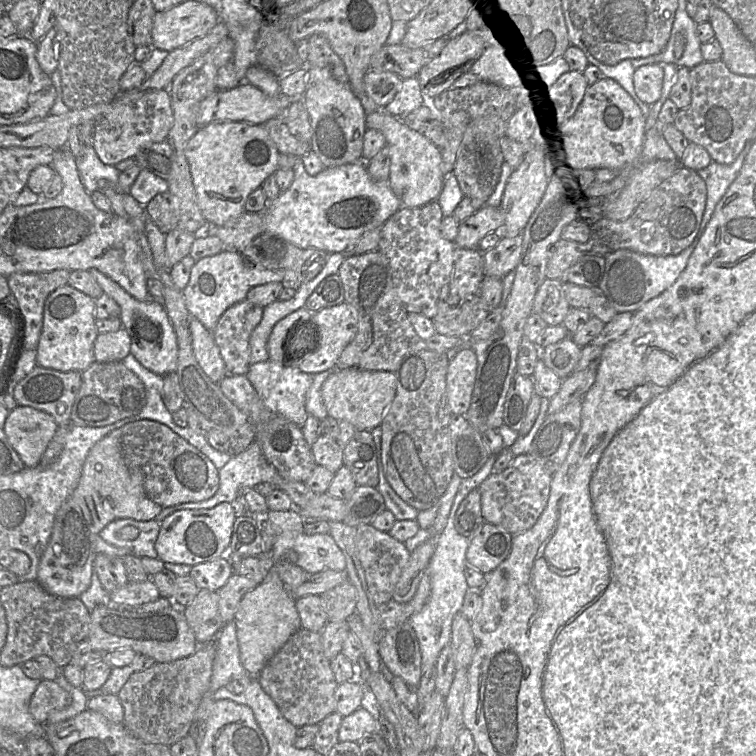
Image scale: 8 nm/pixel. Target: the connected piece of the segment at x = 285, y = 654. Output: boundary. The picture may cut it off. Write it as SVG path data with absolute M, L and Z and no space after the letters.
M300 628L271 658L258 676L262 689L278 706L281 714L296 728L319 725L335 711L335 680L330 661L324 654L322 635Z

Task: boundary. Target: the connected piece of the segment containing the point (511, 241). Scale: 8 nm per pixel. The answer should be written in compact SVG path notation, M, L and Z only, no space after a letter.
M522 234L502 237L497 245L483 252L484 275L503 278L515 270L522 252Z

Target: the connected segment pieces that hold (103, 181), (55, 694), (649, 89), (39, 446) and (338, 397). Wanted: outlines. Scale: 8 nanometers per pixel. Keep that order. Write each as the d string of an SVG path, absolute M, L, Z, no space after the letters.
M92 144L84 145L82 155L76 158L80 179L86 191L91 194L101 190L108 183L118 189L120 171L114 165L103 163Z
M42 679L31 699L29 712L38 723L45 724L50 713L69 706L71 698L55 680Z
M648 64L636 68L633 83L637 96L651 106L661 96L663 77L664 68L661 64Z
M17 406L9 412L3 430L26 467L39 465L58 425L46 412Z
M358 368L334 369L321 387L327 414L338 421L350 422L356 430L371 431L381 425L383 416L396 394L396 376L390 371Z

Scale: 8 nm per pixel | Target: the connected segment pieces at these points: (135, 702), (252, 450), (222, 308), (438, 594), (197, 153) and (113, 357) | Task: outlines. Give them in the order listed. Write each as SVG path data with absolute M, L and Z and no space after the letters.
M215 641L200 645L191 656L172 662L157 663L147 670L134 672L118 698L124 710L124 725L143 744L171 746L189 734L195 712L210 688Z
M254 441L244 452L233 455L231 459L219 470L219 488L208 500L200 502L182 503L175 506L163 508L155 520L161 523L166 517L179 510L210 509L222 502L234 503L239 496L254 488L257 484L267 482L279 487L284 480L277 469L267 461L257 441Z
M223 249L219 254L202 258L192 267L189 282L183 290L186 307L193 318L213 332L224 312L246 299L248 292L259 285L281 282L286 278L284 270L267 270L247 264L241 253Z
M490 455L481 469L471 477L462 479L459 490L454 498L446 526L437 538L436 549L431 557L427 572L431 581L431 594L422 610L413 614L407 621L417 636L422 666L435 666L441 650L450 643L452 622L455 615L461 611L464 597L469 590L465 578L467 566L466 552L470 539L460 535L455 529L455 514L464 498L493 473L496 455Z
M212 122L198 128L185 148L197 204L210 226L236 220L245 211L248 196L274 174L279 151L262 125Z
M124 328L99 334L93 347L95 362L98 363L121 362L130 354L130 350L131 339Z

